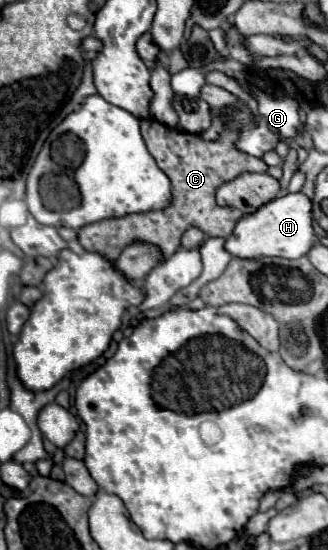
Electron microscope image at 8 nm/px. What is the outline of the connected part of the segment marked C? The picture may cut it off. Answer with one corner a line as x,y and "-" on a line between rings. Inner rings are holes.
141,117
141,135
149,153
155,157
159,169
171,181
173,189
171,207
165,207
163,211
149,211
147,215
127,215
123,219
85,225
77,231
79,245
89,253
99,253
107,261
115,261
127,245
135,241
145,241
159,249
161,261
167,261
177,251
181,233
191,227
207,233
207,237
223,237
223,239
229,237
243,215
241,211
219,207
215,203
215,191
217,187
235,179
243,171
265,173
269,169
265,161
251,159
249,155
239,155
239,151
231,147
231,135
223,135
223,131
219,133
217,141
203,141
199,135
171,129
155,121
153,117

